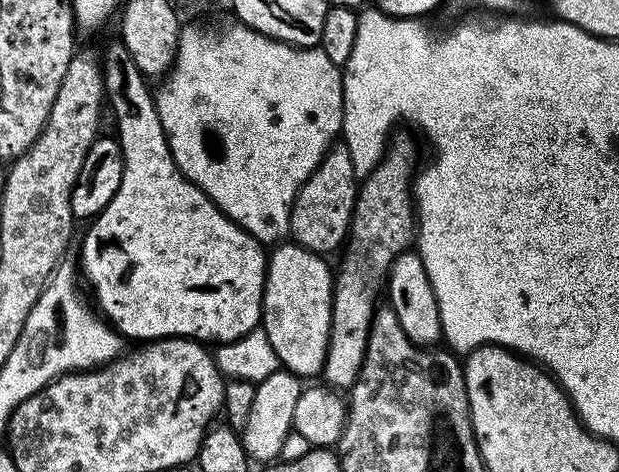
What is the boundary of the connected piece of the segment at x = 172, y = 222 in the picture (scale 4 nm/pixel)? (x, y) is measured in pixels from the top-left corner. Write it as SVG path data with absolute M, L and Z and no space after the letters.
M115 44L107 50L107 62L102 67L103 84L106 93L109 95L109 102L115 105L115 114L119 117L119 131L117 137L119 147L123 153L123 163L125 164L125 198L127 194L127 206L112 204L105 207L101 213L90 223L87 235L83 238L83 274L87 277L87 282L91 285L91 290L95 293L95 298L99 301L98 309L102 317L124 339L139 338L138 340L154 340L157 338L194 338L204 344L222 344L237 341L244 337L261 322L263 313L263 285L267 279L267 259L264 247L252 234L246 234L237 223L231 218L226 218L215 206L215 201L208 196L204 190L187 179L177 168L175 161L171 159L171 149L167 143L167 138L161 132L159 124L159 113L155 107L155 99L149 93L139 94L143 90L144 75L133 64L127 49L122 44Z

